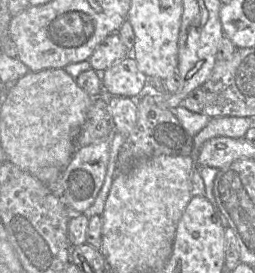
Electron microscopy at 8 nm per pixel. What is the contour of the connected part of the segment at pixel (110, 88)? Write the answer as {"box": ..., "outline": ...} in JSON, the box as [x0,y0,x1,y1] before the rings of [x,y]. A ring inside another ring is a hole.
{"box":[101,55,147,99],"outline":[[[132,55],[119,60],[101,74],[103,90],[109,96],[120,96],[137,99],[146,91],[147,76],[141,72]]]}

